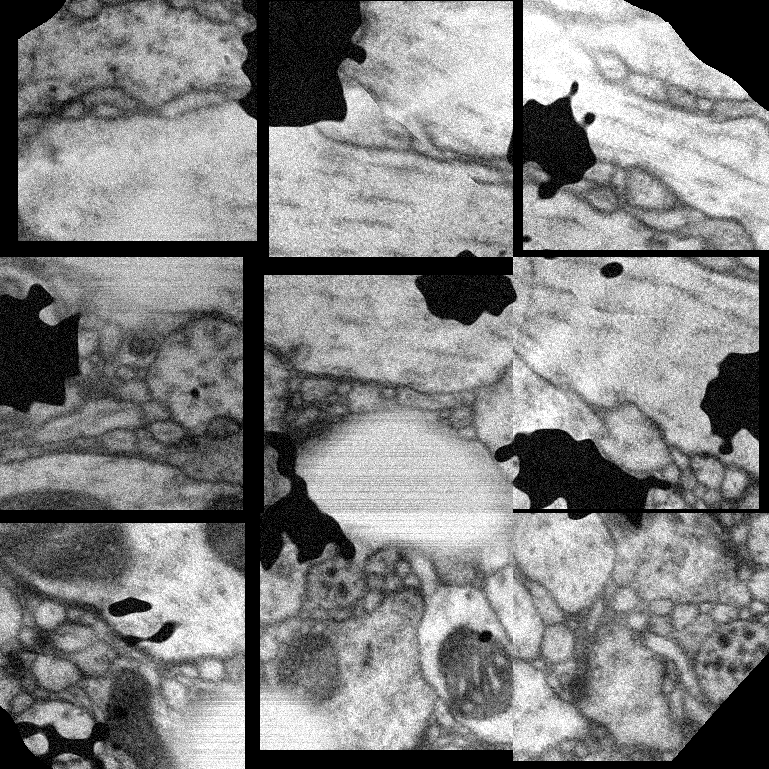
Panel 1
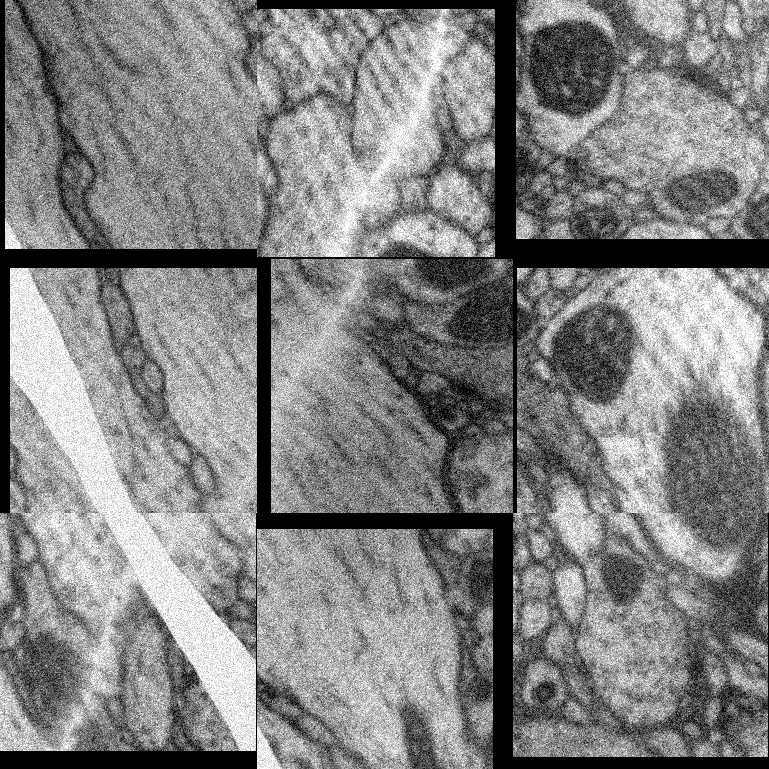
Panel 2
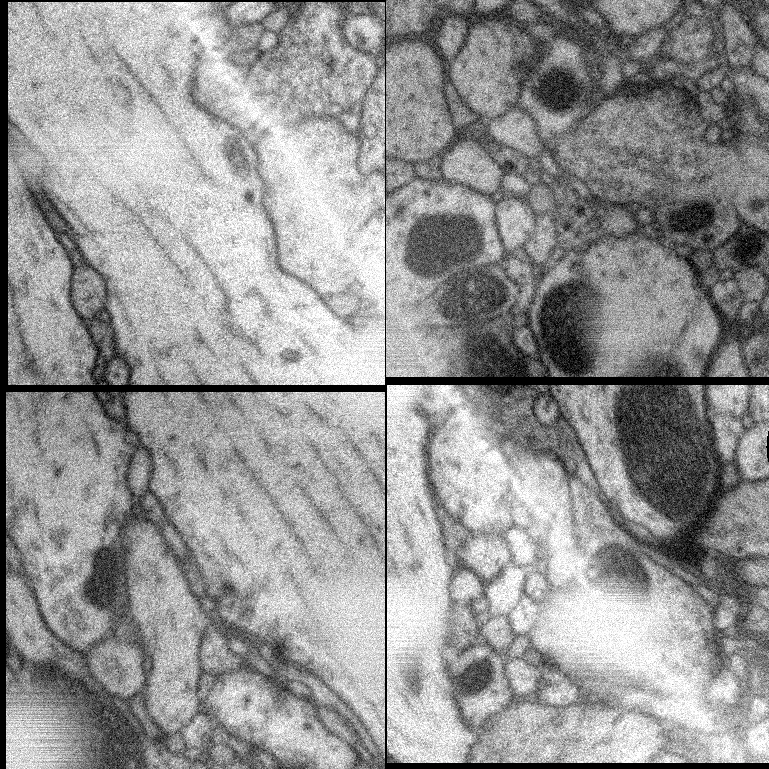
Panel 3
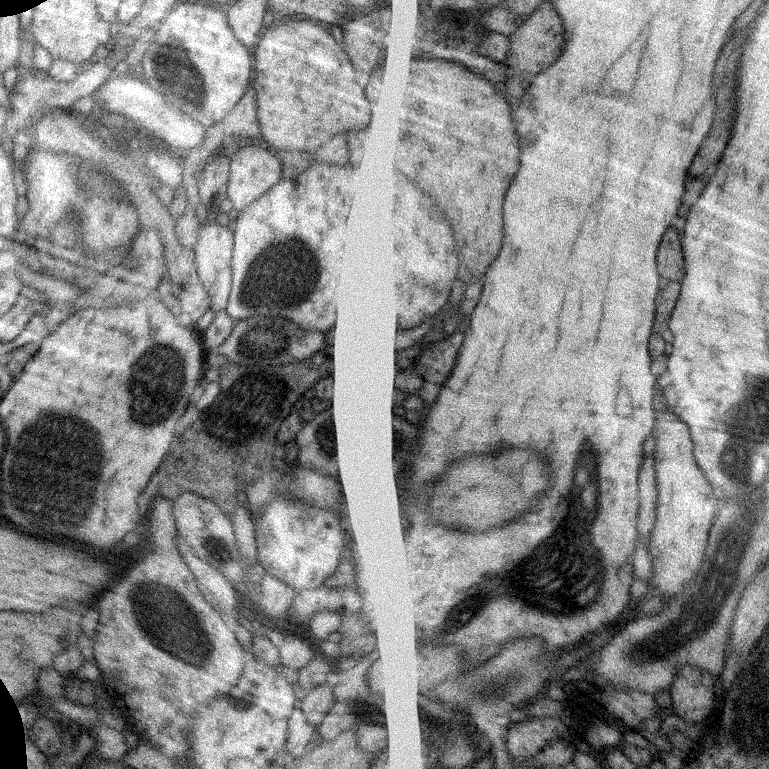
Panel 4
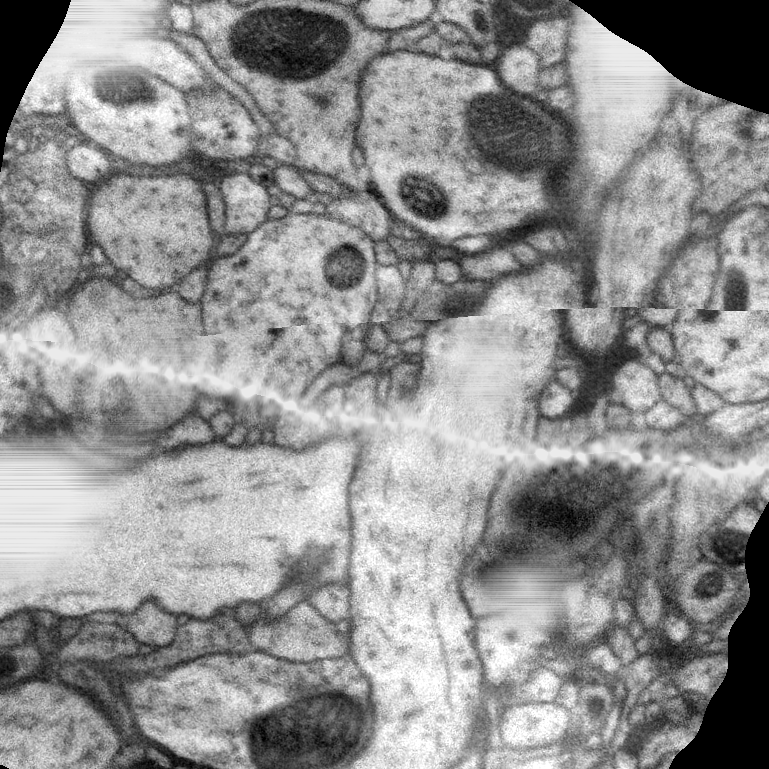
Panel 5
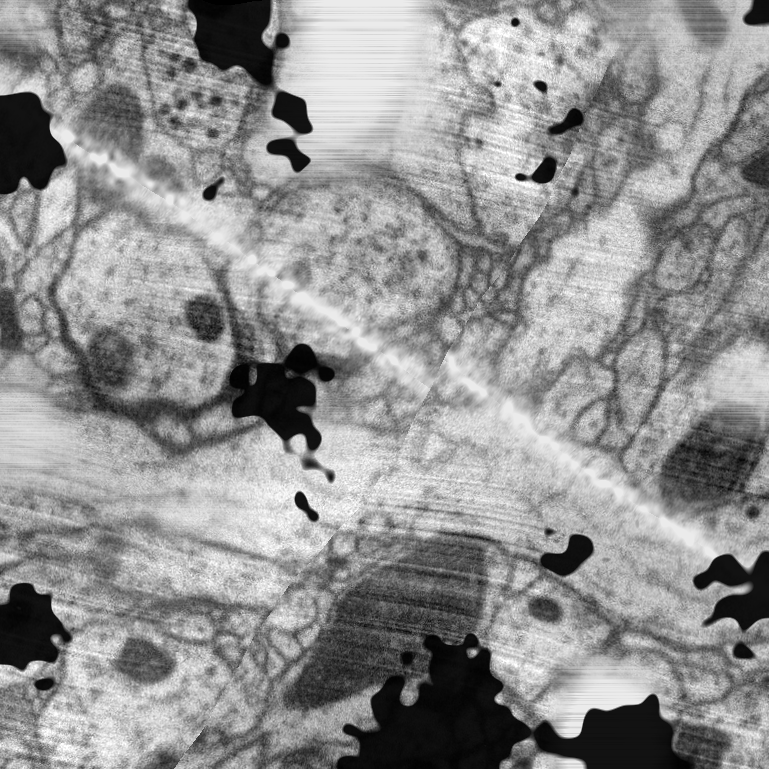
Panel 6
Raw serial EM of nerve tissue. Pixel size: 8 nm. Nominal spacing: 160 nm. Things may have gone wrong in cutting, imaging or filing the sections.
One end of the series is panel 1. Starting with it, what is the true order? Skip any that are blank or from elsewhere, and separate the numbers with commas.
1, 2, 3, 4, 5, 6

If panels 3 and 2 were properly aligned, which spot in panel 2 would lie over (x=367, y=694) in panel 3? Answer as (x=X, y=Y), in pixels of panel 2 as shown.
(x=367, y=732)

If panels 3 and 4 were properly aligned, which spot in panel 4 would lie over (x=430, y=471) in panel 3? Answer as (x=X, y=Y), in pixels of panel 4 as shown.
(x=336, y=529)

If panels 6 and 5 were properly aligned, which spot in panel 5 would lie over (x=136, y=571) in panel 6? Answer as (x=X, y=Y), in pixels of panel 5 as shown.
(x=662, y=230)

